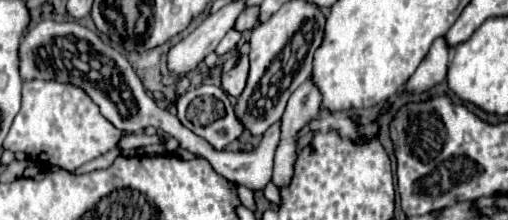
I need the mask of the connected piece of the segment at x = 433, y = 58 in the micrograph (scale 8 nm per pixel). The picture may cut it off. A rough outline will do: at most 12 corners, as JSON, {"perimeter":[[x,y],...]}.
{"perimeter":[[437,38],[403,92],[421,94],[447,76],[449,52]]}

